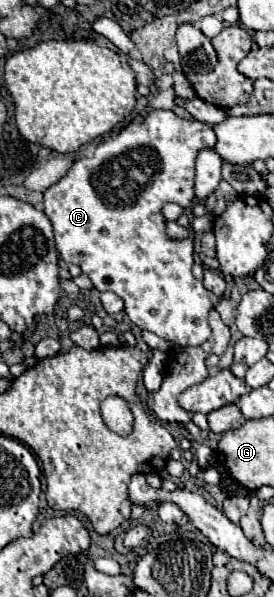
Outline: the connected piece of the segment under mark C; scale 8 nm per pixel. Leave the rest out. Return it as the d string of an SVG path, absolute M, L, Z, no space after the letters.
M150 111L150 115L140 121L140 123L130 123L126 125L116 137L110 137L106 141L102 141L94 155L92 157L82 157L78 159L70 169L68 173L56 181L52 187L46 189L44 193L44 213L46 217L50 219L52 227L54 227L54 239L56 239L56 249L58 249L58 255L62 261L66 263L76 263L82 273L92 281L92 285L98 289L98 291L112 291L116 293L122 301L124 301L124 311L126 315L130 317L130 321L134 325L138 325L140 329L146 329L146 331L152 331L156 333L158 337L174 343L174 345L180 345L180 347L188 347L188 345L202 345L208 337L210 337L210 325L208 325L208 313L210 309L218 303L218 297L208 291L202 281L198 281L194 275L192 275L192 265L194 265L194 253L195 242L194 237L189 236L182 241L178 239L170 239L166 235L166 221L164 221L164 215L162 215L162 207L164 203L172 201L172 203L178 203L182 205L184 209L190 209L194 205L194 161L196 161L196 155L202 151L202 149L212 149L216 145L216 135L212 131L210 125L206 123L200 123L200 121L186 121L186 119L180 119L178 115L174 115L174 111Z

